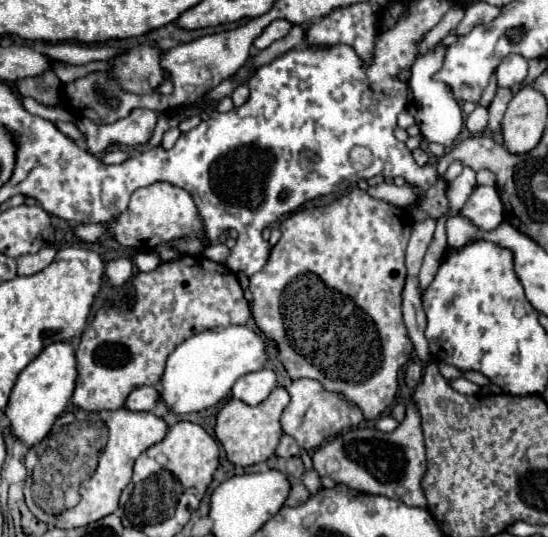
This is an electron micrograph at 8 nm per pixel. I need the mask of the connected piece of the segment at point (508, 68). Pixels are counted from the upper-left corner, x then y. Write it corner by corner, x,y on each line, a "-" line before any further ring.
509,54
499,66
497,66
497,82
503,88
513,88
521,84
527,76
527,60
517,54

